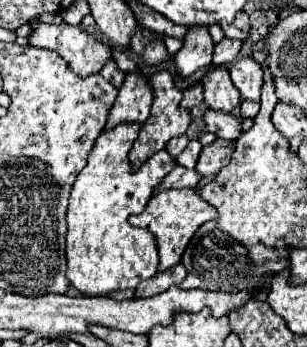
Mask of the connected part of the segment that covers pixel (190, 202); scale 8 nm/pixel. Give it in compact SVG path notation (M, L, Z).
M181 188L181 190L157 192L151 198L151 202L147 202L147 208L141 214L131 216L129 222L137 228L145 228L151 234L155 234L157 248L159 248L159 272L163 272L181 262L181 254L187 248L193 234L197 232L197 228L213 218L217 218L217 210L213 210L213 206L209 206L195 190Z

